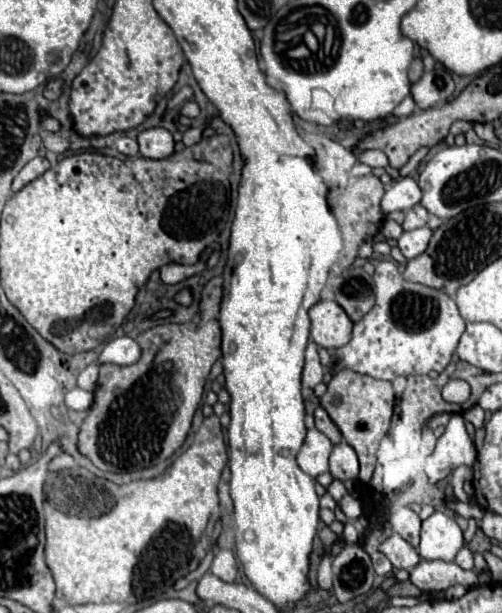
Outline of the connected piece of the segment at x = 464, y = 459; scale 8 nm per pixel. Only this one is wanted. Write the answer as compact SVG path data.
M454 414L446 424L446 432L438 438L434 452L426 458L424 472L432 484L446 480L458 466L472 466L476 460L474 440L464 428L464 418Z

